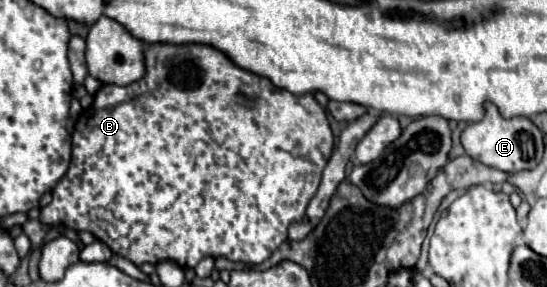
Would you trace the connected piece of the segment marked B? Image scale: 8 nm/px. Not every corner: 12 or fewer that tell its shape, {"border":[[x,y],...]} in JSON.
{"border":[[211,45],[103,85],[41,223],[259,265],[325,109]]}

